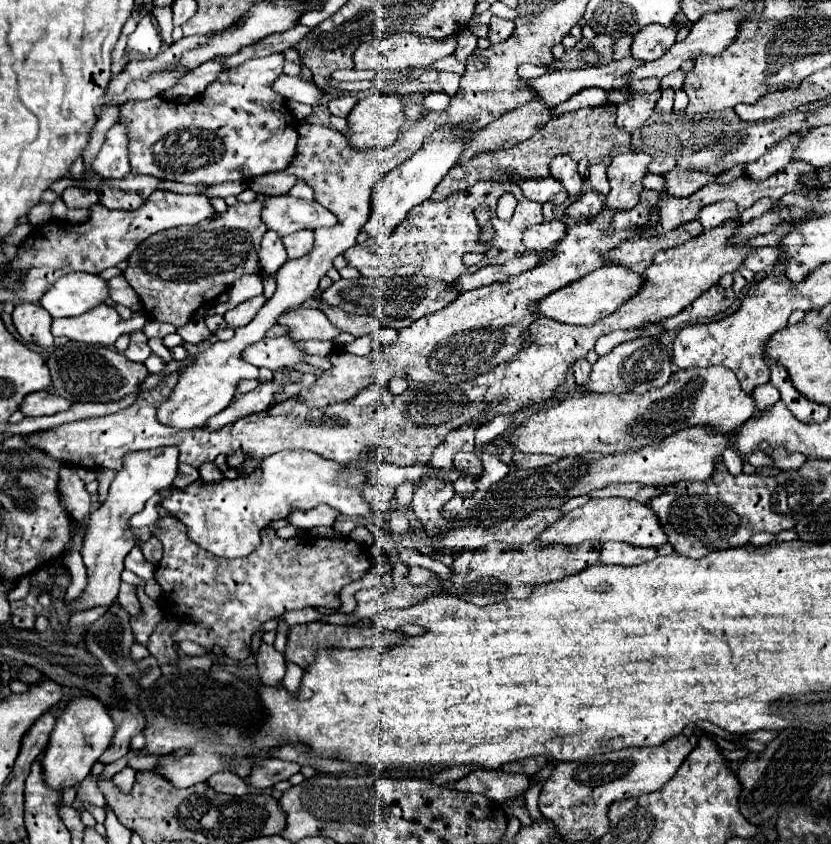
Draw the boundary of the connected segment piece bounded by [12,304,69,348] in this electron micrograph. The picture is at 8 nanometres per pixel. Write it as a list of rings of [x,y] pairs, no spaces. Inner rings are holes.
[[[16,304],[12,320],[18,334],[28,342],[36,342],[38,346],[56,348],[69,341],[66,337],[56,338],[50,334],[52,316],[48,316],[48,312],[40,308],[40,304]]]

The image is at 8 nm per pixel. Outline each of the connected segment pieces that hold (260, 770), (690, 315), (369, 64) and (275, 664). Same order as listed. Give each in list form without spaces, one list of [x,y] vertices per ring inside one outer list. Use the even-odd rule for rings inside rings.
[[[262,758],[250,772],[250,784],[254,788],[270,788],[280,780],[288,780],[300,766],[296,762],[282,762],[278,758]]]
[[[716,284],[710,290],[706,290],[704,294],[700,294],[688,308],[684,308],[684,312],[680,312],[674,318],[662,320],[662,326],[666,330],[680,330],[686,324],[710,320],[710,318],[718,316],[720,312],[728,310],[732,306],[732,302],[734,302],[734,290],[722,288],[720,284]]]
[[[410,32],[402,34],[392,34],[388,38],[378,38],[366,44],[360,44],[354,52],[354,70],[364,70],[364,68],[374,68],[374,70],[400,70],[408,66],[430,66],[446,56],[452,56],[458,46],[458,36],[446,36],[444,40],[428,40],[424,36],[416,36]]]
[[[268,644],[260,646],[260,652],[256,656],[256,668],[258,668],[258,682],[262,682],[264,686],[280,686],[286,674],[284,656],[276,652],[274,646]]]

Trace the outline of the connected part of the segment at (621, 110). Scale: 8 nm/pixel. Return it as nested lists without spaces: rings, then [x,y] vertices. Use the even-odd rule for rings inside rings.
[[[660,90],[650,92],[650,94],[630,92],[628,100],[618,104],[618,118],[616,118],[618,128],[626,132],[634,132],[636,128],[640,128],[650,118],[658,98],[660,98]]]

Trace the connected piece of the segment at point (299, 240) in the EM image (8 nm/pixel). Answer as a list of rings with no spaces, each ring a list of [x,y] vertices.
[[[300,230],[294,234],[288,234],[282,238],[288,258],[300,258],[306,256],[308,252],[312,252],[314,248],[314,232],[312,230]]]

